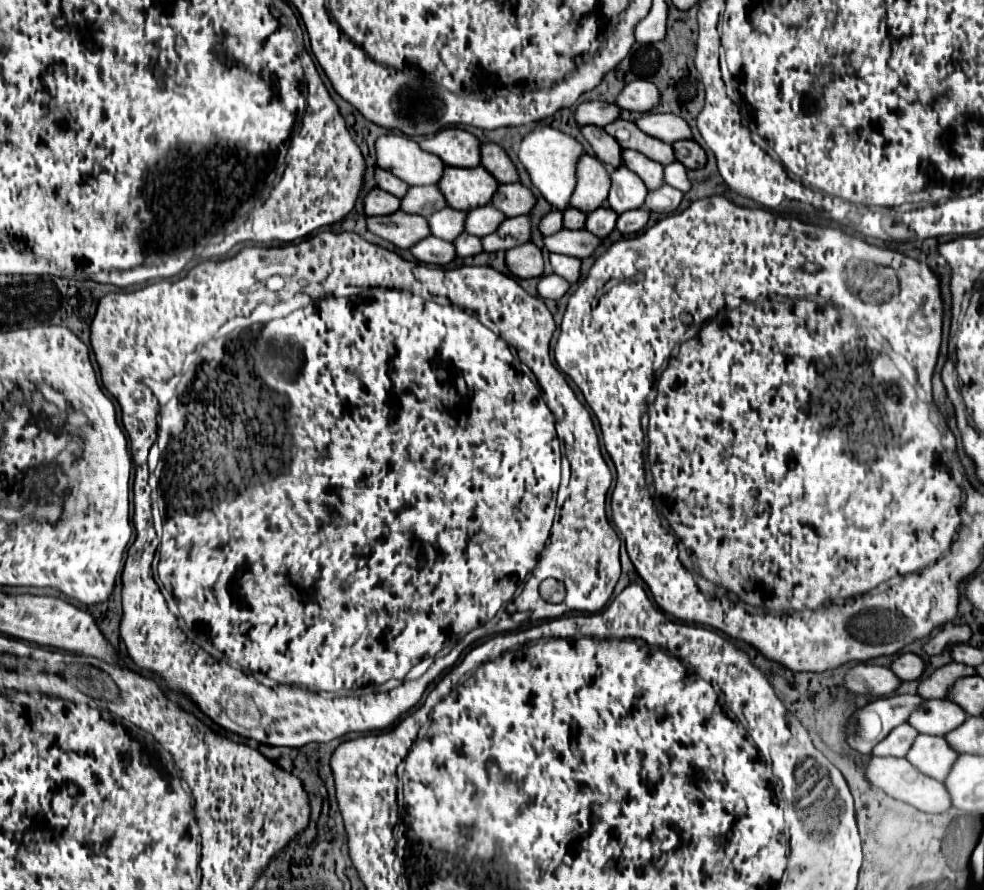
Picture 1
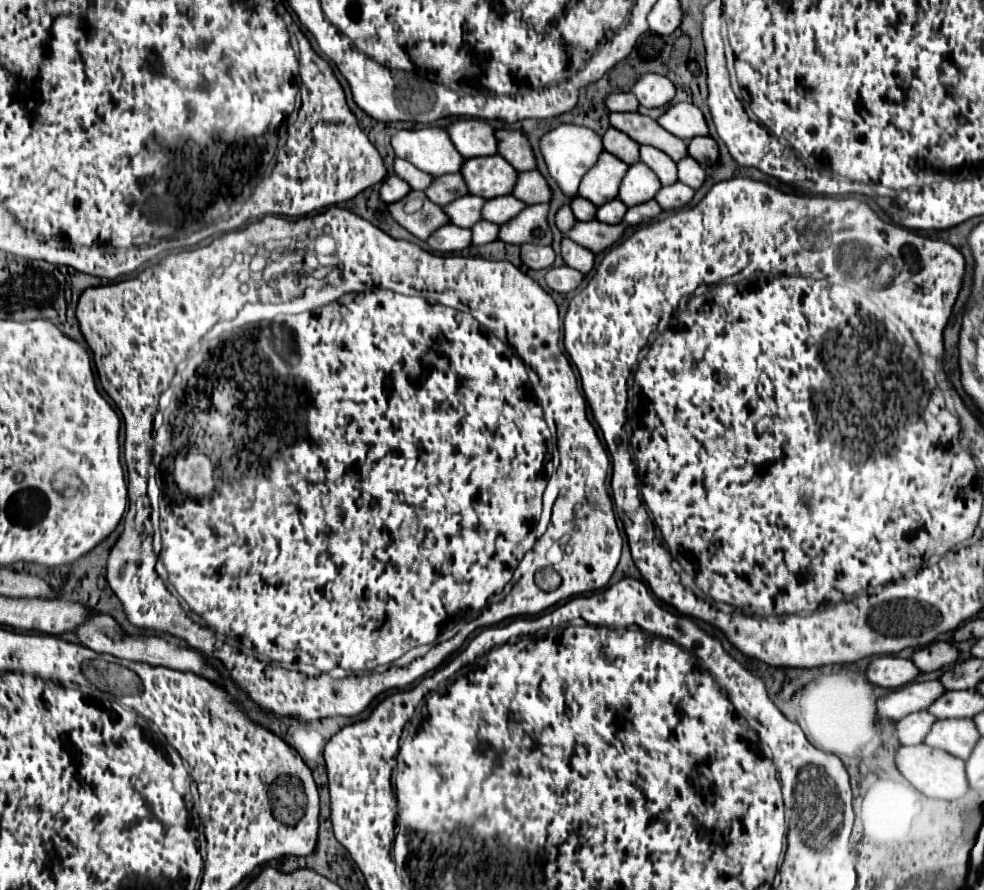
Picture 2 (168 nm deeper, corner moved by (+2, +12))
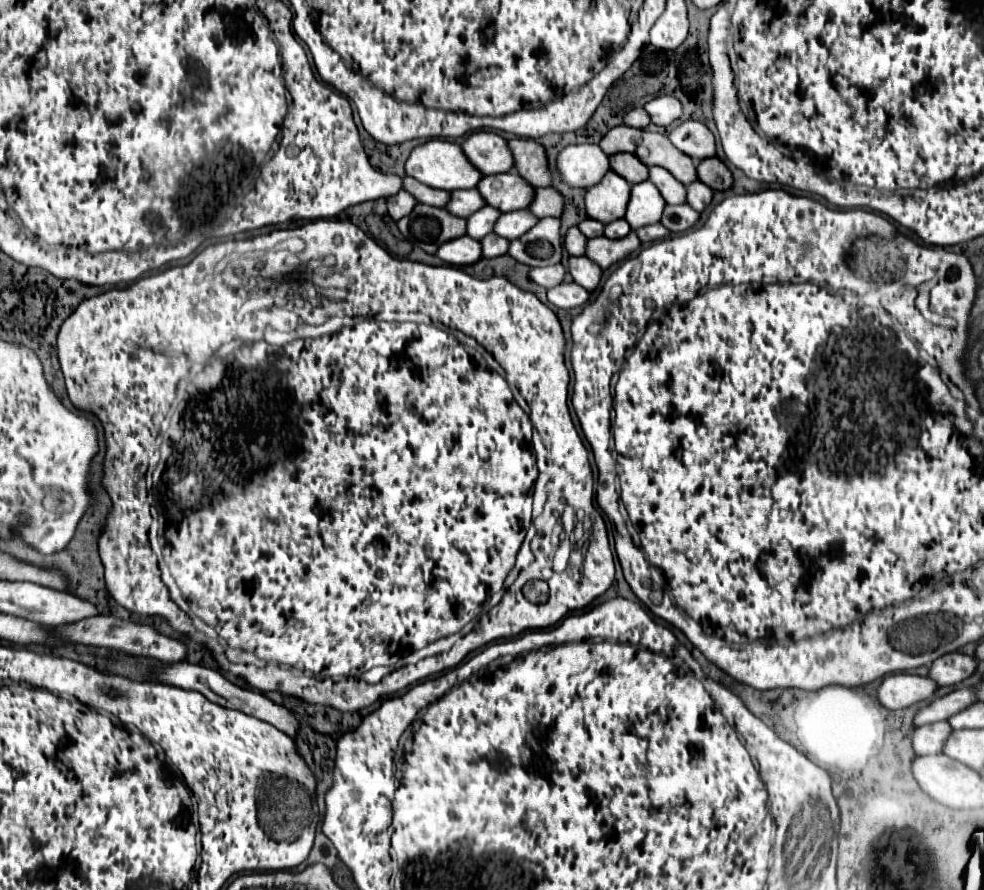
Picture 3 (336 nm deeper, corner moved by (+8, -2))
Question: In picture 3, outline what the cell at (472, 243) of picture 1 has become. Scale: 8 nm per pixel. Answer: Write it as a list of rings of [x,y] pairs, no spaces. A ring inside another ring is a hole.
[[[489,233],[485,239],[481,239],[481,245],[483,245],[483,257],[491,259],[491,257],[501,257],[509,251],[509,239],[503,239],[495,233]]]

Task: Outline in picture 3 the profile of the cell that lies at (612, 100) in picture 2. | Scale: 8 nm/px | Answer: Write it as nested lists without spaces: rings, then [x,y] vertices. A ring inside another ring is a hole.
[[[639,107],[639,109],[633,109],[633,111],[629,111],[629,113],[625,115],[625,125],[629,125],[629,127],[645,129],[649,123],[651,123],[651,119],[649,119],[649,113],[647,113],[643,107]]]

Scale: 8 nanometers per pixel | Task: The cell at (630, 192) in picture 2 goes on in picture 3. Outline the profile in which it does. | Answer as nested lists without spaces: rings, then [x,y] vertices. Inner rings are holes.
[[[651,181],[637,183],[637,185],[633,185],[625,219],[633,231],[635,231],[635,227],[659,223],[661,211],[665,209],[665,205],[667,205],[665,199],[659,195],[659,189]]]

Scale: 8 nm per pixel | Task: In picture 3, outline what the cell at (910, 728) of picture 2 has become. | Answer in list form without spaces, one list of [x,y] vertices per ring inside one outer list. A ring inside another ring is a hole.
[[[947,721],[941,723],[931,723],[931,725],[923,725],[917,727],[913,733],[913,749],[917,755],[933,755],[933,753],[941,753],[945,739],[951,735],[951,727]]]

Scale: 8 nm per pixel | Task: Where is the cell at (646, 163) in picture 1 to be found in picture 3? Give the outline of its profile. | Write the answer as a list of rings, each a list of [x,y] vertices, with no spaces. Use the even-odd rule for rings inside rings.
[[[651,167],[649,169],[649,181],[653,181],[659,187],[663,199],[669,205],[681,205],[681,203],[685,203],[685,199],[687,199],[685,185],[681,181],[677,181],[667,169],[663,169],[663,167]]]

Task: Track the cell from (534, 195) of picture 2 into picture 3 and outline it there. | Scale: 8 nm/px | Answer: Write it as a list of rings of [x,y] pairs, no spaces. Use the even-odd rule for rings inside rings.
[[[553,187],[535,189],[535,199],[533,199],[529,209],[539,219],[543,219],[543,217],[561,217],[561,213],[563,213],[563,195]]]

